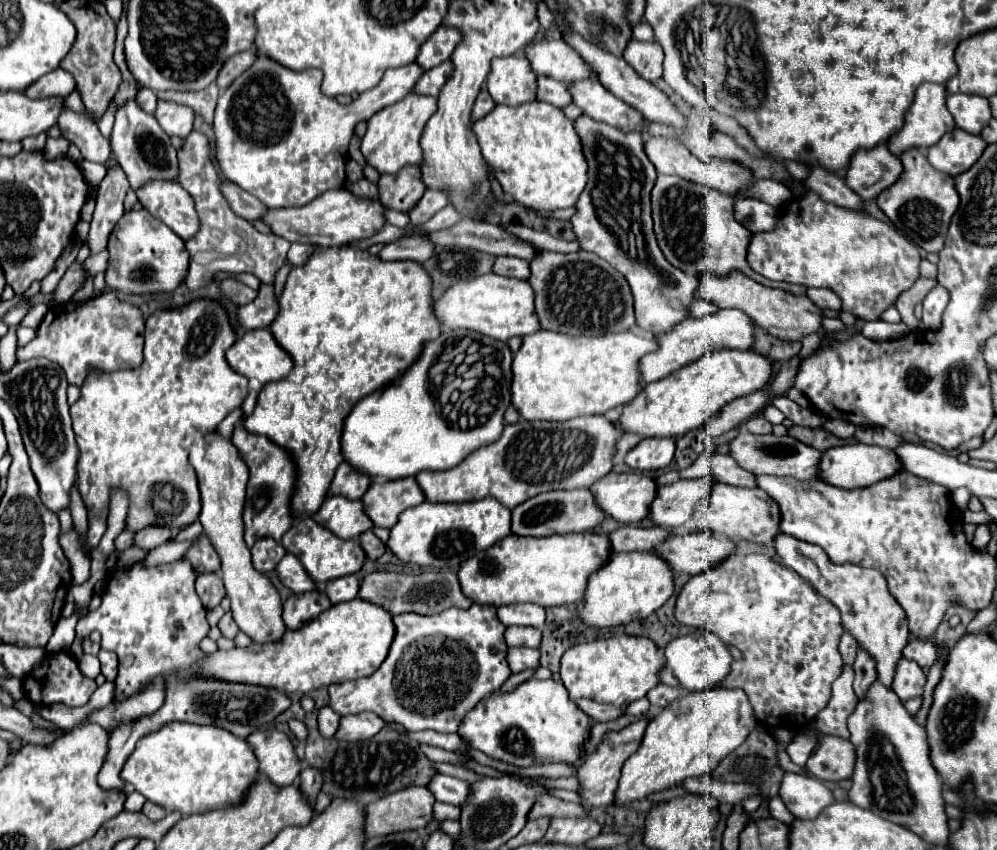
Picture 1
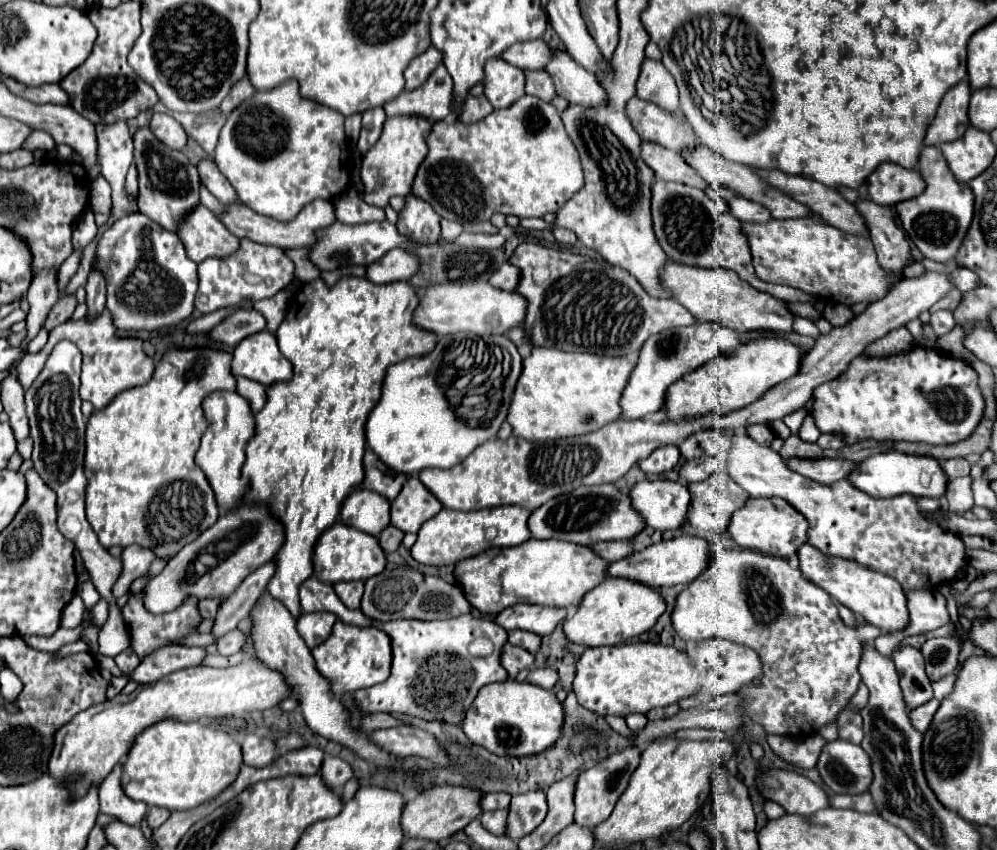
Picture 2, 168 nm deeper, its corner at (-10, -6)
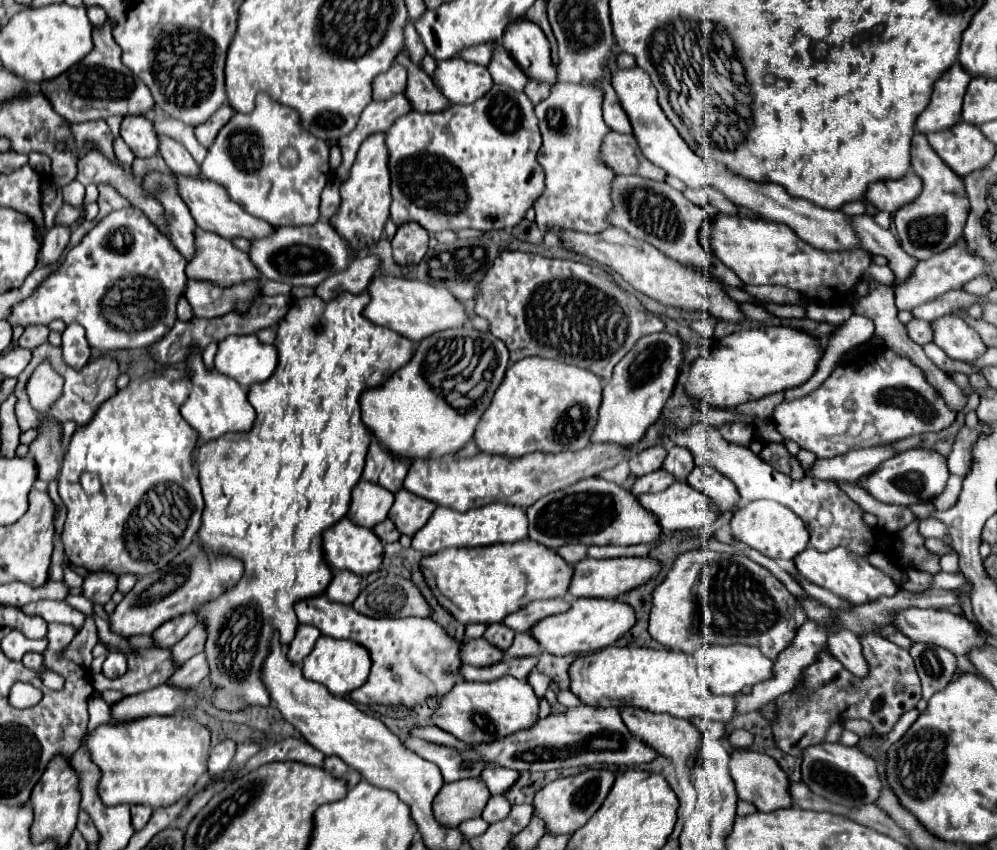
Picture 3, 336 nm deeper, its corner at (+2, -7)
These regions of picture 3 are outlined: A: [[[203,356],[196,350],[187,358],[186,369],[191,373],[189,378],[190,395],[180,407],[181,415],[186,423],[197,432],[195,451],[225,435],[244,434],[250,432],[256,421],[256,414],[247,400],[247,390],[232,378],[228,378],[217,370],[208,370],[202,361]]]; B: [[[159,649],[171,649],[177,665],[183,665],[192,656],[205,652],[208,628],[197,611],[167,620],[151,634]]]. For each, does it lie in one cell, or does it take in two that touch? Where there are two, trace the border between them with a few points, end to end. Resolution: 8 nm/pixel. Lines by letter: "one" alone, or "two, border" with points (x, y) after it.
A: one
B: two, border (198, 618), (194, 625), (171, 649)

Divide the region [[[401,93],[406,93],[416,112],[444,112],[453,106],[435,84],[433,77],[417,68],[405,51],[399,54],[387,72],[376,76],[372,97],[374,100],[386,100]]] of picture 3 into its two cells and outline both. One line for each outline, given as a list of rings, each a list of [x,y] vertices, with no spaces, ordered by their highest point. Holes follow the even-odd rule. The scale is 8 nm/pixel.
[[[401,52],[396,62],[403,64],[408,69],[408,82],[405,90],[406,96],[411,100],[413,111],[423,113],[444,112],[453,104],[444,97],[438,85],[435,84],[433,77],[428,76],[423,69],[417,68],[407,53]]]
[[[395,62],[383,75],[376,76],[373,83],[372,97],[374,100],[386,100],[405,93],[408,82],[408,69]]]

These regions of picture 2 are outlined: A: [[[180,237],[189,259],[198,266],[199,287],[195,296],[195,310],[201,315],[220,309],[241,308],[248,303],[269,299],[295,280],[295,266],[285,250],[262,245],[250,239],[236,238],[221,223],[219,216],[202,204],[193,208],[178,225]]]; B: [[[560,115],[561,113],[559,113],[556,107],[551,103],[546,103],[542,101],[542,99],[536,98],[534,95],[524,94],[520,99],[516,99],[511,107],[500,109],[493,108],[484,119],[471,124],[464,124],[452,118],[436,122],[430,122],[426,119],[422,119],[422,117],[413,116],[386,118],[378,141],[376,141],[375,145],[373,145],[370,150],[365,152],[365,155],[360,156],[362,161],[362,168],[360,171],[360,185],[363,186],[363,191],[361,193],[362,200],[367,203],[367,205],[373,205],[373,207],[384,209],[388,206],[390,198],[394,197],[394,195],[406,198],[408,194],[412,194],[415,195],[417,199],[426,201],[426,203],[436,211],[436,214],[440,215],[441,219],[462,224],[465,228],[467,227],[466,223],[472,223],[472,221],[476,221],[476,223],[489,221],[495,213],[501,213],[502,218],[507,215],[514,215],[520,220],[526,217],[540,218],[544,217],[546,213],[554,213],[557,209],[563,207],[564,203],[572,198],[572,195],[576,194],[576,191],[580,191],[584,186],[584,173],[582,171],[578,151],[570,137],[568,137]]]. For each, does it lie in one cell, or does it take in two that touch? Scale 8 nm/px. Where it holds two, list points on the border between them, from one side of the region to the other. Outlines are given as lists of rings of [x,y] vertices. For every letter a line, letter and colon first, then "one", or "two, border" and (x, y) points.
A: two, border (239, 238), (239, 246), (231, 254), (223, 258), (208, 257), (197, 264)
B: two, border (432, 122), (425, 135), (427, 152), (415, 171), (410, 187), (411, 193)

